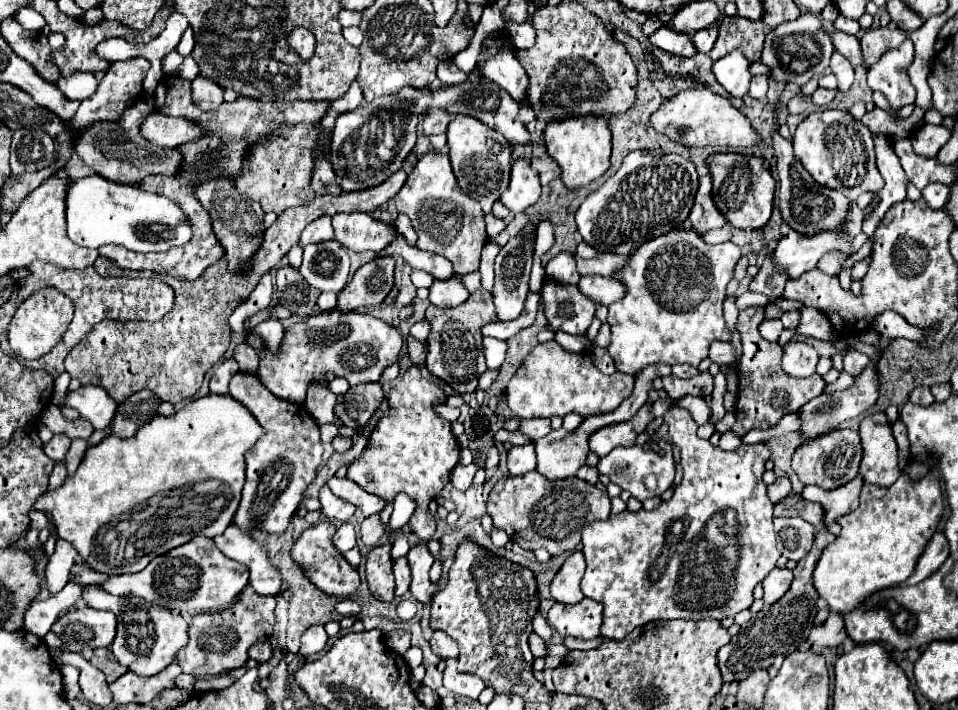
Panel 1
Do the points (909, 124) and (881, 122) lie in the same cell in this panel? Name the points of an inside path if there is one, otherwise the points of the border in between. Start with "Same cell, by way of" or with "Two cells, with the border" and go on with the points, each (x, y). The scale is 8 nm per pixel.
Same cell, by way of (895, 129)

